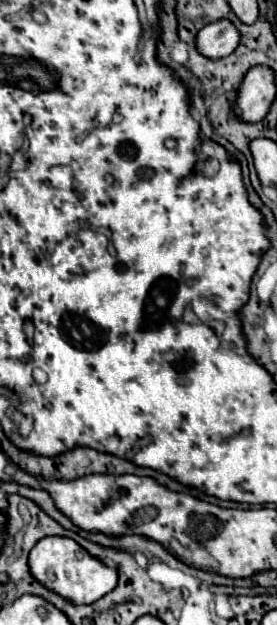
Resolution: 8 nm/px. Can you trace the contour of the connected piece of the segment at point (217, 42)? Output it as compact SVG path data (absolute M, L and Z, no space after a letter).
M220 19L208 23L196 37L198 51L210 59L220 59L230 55L240 45L240 31L228 21Z

